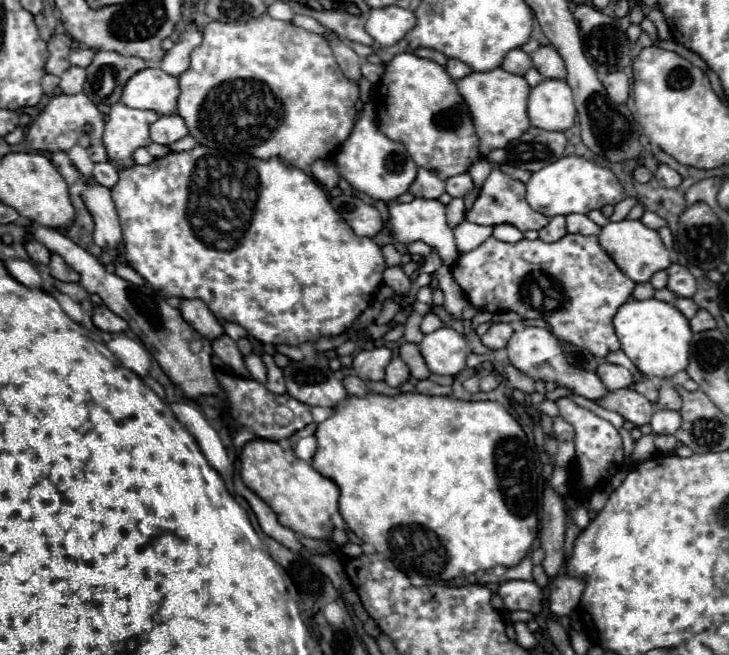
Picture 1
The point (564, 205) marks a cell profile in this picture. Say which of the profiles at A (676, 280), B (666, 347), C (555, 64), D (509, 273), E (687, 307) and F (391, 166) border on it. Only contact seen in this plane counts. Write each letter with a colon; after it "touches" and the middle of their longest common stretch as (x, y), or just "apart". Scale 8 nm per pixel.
A: apart
B: apart
C: apart
D: apart
E: apart
F: apart

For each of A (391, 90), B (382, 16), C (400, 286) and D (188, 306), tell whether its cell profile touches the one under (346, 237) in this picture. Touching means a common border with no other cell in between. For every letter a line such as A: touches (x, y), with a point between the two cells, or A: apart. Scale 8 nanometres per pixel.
A: apart
B: apart
C: touches (382, 274)
D: touches (206, 306)

